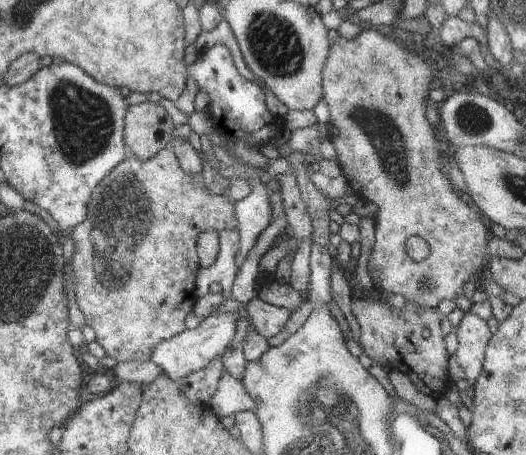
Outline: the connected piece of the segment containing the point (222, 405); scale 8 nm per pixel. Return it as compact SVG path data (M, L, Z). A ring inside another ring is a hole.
M225 369L219 375L216 391L213 392L207 405L213 414L219 417L241 411L253 411L256 404L252 396L243 388L241 382L235 380Z

